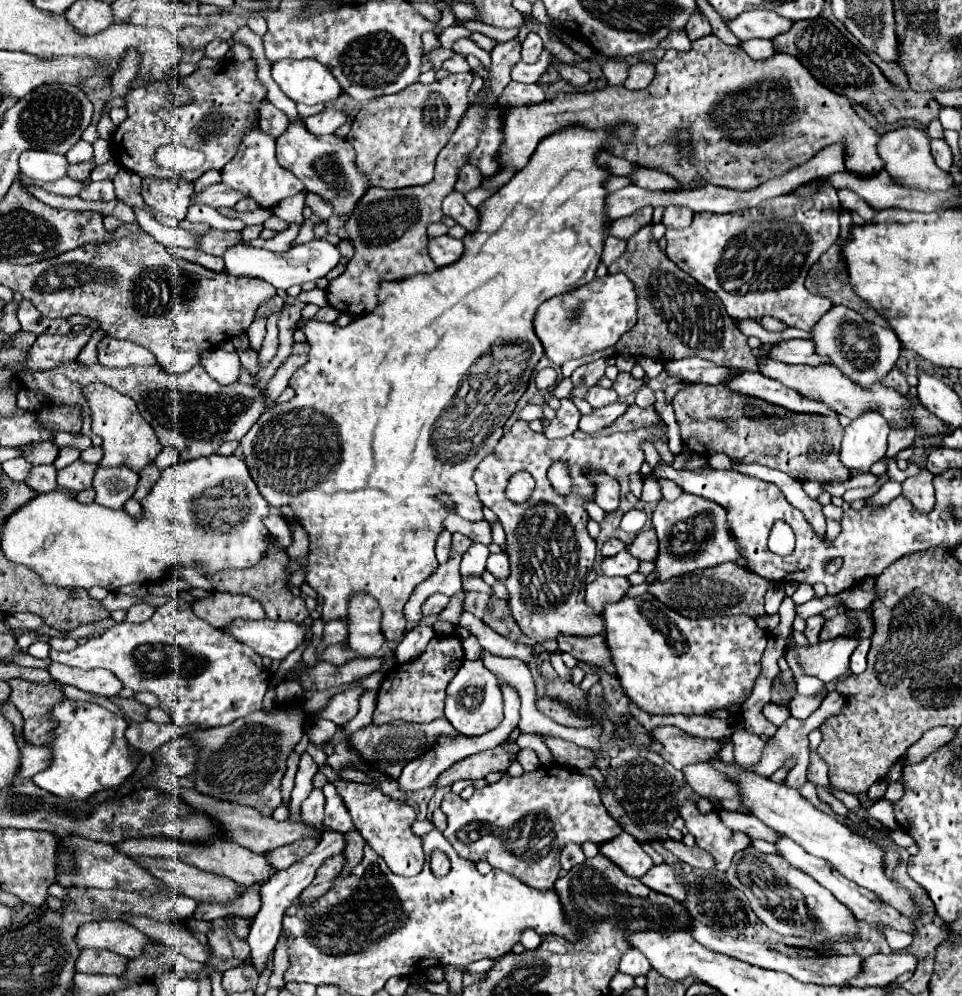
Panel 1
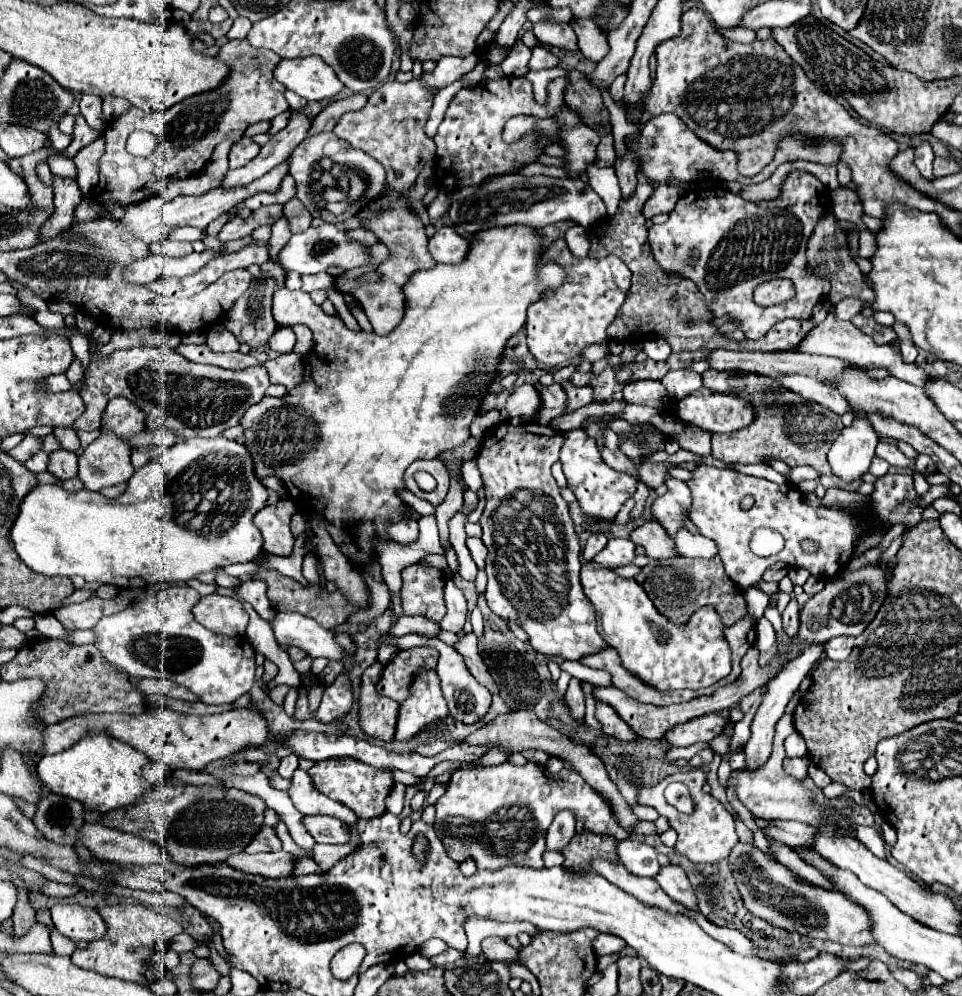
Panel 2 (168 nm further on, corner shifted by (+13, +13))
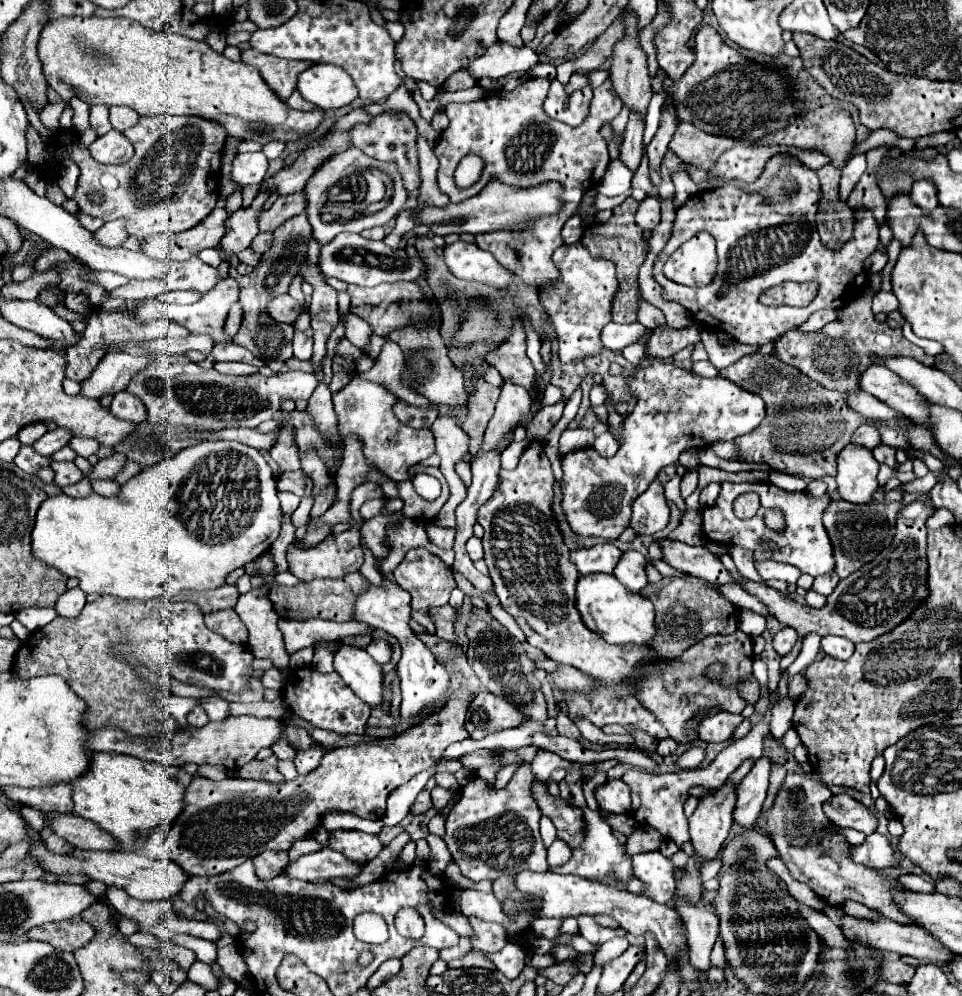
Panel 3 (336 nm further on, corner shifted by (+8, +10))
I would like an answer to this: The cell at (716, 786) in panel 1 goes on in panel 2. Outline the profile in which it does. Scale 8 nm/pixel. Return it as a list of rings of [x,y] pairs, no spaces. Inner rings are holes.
[[[783,714],[783,718],[777,722],[775,726],[775,742],[773,742],[771,756],[769,760],[759,766],[759,768],[743,768],[743,770],[733,770],[729,780],[727,780],[727,788],[735,788],[737,798],[751,810],[753,816],[765,820],[781,819],[795,820],[811,824],[815,822],[815,810],[819,810],[819,814],[823,814],[823,818],[827,818],[831,824],[837,824],[833,820],[833,814],[827,808],[817,806],[811,800],[811,792],[805,790],[801,786],[799,780],[787,776],[781,768],[783,758],[785,758],[785,750],[783,750],[783,740],[795,732],[795,724],[793,724],[793,716],[791,714]]]

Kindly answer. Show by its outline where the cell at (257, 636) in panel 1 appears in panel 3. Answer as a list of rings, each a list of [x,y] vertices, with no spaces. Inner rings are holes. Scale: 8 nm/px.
[[[340,645],[334,657],[334,669],[344,683],[366,703],[370,709],[378,707],[384,699],[382,667],[364,651],[352,645]]]

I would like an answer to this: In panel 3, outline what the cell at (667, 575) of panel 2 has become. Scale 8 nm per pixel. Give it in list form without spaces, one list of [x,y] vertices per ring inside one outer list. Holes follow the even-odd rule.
[[[664,577],[660,583],[646,585],[644,597],[650,599],[656,609],[656,635],[650,645],[664,657],[678,657],[692,645],[704,641],[708,635],[730,635],[738,629],[740,609],[718,595],[702,579]]]

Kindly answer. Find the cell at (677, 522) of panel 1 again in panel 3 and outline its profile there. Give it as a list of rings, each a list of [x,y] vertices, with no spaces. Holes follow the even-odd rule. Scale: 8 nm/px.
[[[686,471],[682,477],[682,497],[688,497],[698,487],[698,471]]]

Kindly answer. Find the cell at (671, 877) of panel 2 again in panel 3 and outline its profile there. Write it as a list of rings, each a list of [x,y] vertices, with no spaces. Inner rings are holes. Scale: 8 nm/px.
[[[674,897],[674,907],[680,911],[686,927],[690,965],[700,973],[706,973],[706,969],[710,971],[710,951],[718,937],[718,917],[714,913],[706,913],[704,907],[688,905],[678,897]]]

